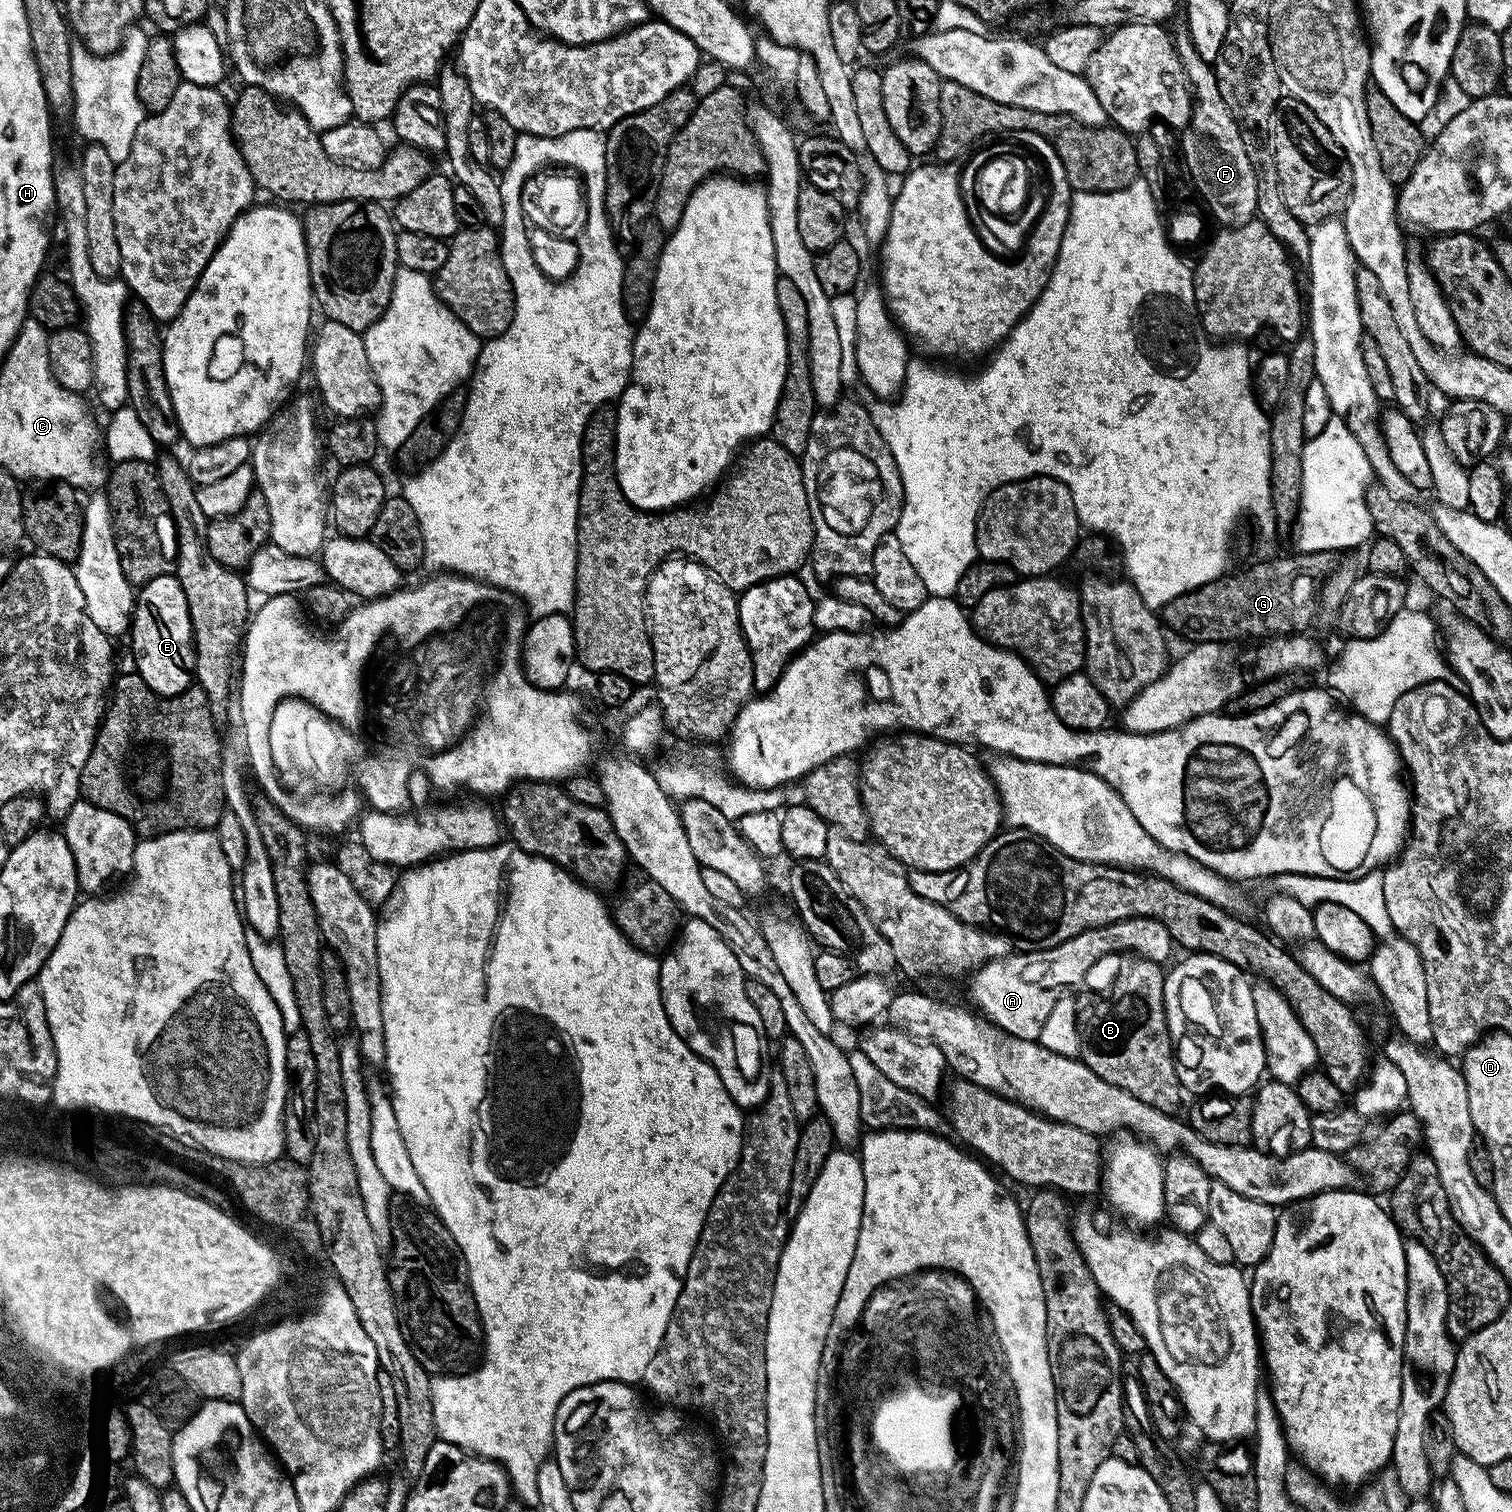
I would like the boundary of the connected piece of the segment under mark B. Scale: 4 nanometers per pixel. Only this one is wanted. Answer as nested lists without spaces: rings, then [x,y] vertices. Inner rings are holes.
[[[1139,958],[1131,961],[1116,976],[1108,997],[1101,1004],[1088,1004],[1079,1009],[1078,1027],[1080,1043],[1079,1059],[1084,1061],[1098,1078],[1126,1090],[1126,1094],[1134,1094],[1134,1098],[1142,1098],[1150,1106],[1163,1112],[1179,1113],[1180,1103],[1186,1099],[1180,1086],[1176,1058],[1172,1046],[1172,1035],[1168,1029],[1166,1006],[1164,1005],[1165,969],[1161,965]]]

